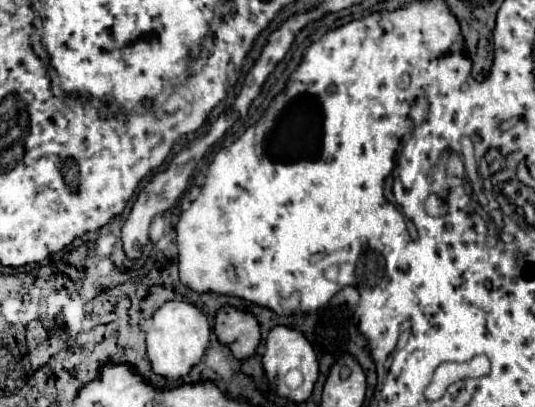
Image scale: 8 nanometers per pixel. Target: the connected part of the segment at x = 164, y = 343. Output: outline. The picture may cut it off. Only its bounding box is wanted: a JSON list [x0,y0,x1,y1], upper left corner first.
[146,301,210,379]

